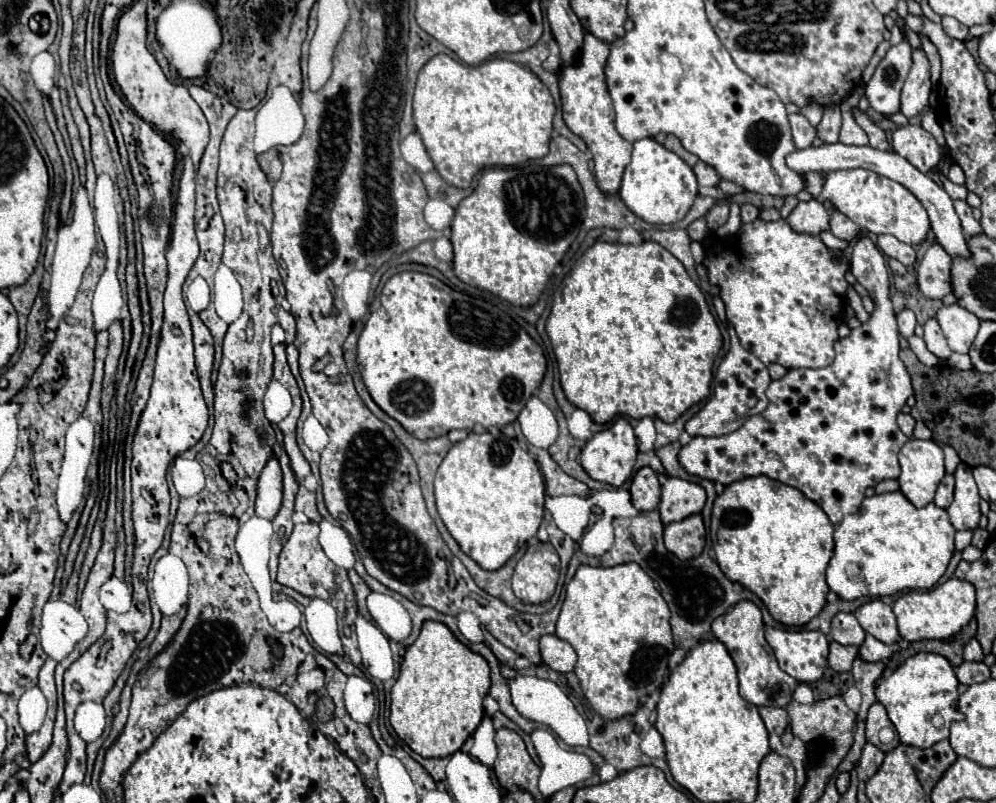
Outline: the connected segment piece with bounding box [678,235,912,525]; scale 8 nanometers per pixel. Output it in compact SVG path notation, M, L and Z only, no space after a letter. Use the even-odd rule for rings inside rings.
M860 235L852 249L850 269L874 301L870 319L852 329L848 337L834 343L836 359L832 365L822 369L790 369L782 379L772 381L768 387L768 409L750 417L738 431L720 437L694 437L686 447L682 447L678 461L686 473L708 481L718 481L722 485L730 485L746 477L766 475L800 489L808 499L824 509L834 525L838 525L844 515L858 511L868 487L874 487L884 479L898 479L900 465L896 455L908 437L898 429L896 415L912 395L912 385L908 371L898 357L900 333L896 313L890 303L888 267L880 249L868 237Z

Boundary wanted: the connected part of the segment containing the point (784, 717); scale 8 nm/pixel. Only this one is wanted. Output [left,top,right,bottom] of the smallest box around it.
[760,707,788,735]

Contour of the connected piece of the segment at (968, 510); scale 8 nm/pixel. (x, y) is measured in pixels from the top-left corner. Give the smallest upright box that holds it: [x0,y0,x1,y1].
[948,463,980,529]

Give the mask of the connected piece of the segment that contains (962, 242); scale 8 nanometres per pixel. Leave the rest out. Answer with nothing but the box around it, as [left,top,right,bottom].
[786,143,968,257]

